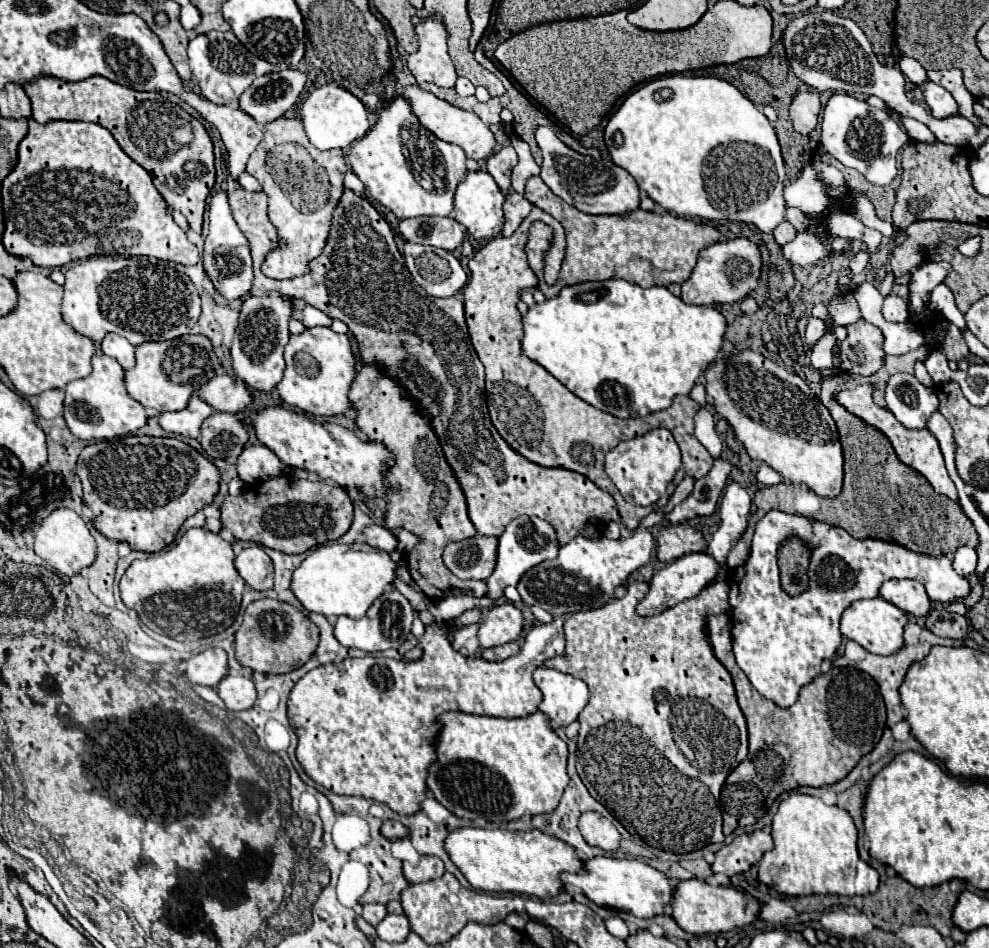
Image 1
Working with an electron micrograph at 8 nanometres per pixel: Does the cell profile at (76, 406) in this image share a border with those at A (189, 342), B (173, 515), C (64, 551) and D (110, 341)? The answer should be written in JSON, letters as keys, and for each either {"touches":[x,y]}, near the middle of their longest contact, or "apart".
{"A":{"touches":[129,393]},"B":{"touches":[110,438]},"C":"apart","D":{"touches":[116,360]}}

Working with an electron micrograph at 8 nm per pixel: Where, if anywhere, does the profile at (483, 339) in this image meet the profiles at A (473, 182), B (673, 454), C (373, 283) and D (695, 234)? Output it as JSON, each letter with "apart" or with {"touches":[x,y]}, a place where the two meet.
{"A":{"touches":[492,238]},"B":{"touches":[632,438]},"C":{"touches":[507,441]},"D":{"touches":[550,246]}}

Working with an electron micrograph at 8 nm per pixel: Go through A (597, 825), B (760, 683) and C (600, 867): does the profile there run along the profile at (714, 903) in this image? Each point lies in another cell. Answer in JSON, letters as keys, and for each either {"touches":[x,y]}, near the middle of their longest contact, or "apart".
{"A":"apart","B":"apart","C":{"touches":[672,896]}}

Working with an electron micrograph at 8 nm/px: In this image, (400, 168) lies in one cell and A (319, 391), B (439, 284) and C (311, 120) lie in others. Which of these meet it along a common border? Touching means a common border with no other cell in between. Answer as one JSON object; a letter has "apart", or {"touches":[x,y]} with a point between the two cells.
{"A":"apart","B":"apart","C":{"touches":[363,135]}}

